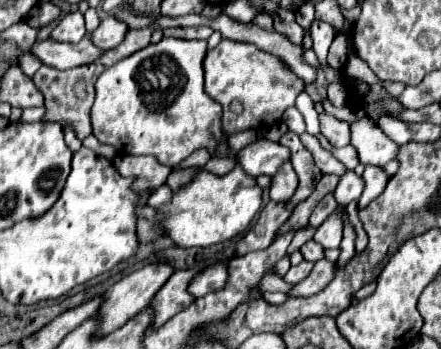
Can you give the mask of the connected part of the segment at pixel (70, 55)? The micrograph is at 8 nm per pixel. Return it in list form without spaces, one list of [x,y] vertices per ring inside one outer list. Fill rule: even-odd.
[[[90,31],[80,43],[58,43],[52,39],[34,43],[32,53],[40,57],[42,63],[52,65],[56,69],[72,69],[86,63],[94,63],[94,59],[100,59],[104,55],[104,51],[94,45]]]

